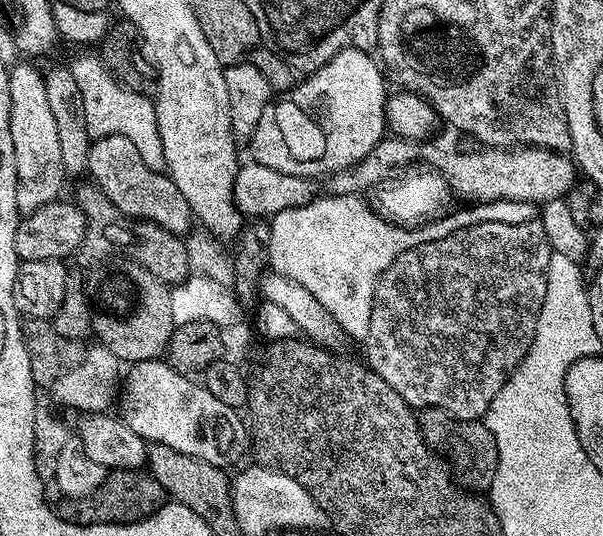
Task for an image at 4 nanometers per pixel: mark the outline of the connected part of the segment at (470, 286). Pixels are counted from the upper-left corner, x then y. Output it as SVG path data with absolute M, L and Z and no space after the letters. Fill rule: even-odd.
M539 219L523 223L501 223L501 222L477 222L464 229L453 231L441 239L426 241L405 250L379 277L379 282L373 295L373 315L369 315L369 335L365 338L367 345L366 364L405 403L409 403L412 409L422 411L425 409L440 409L449 415L453 415L459 421L478 421L489 411L489 403L497 399L497 391L505 387L509 375L525 359L529 347L533 343L533 335L537 331L537 317L541 312L541 305L545 300L546 293L546 271L549 267L552 250L549 239L546 238L545 229Z

